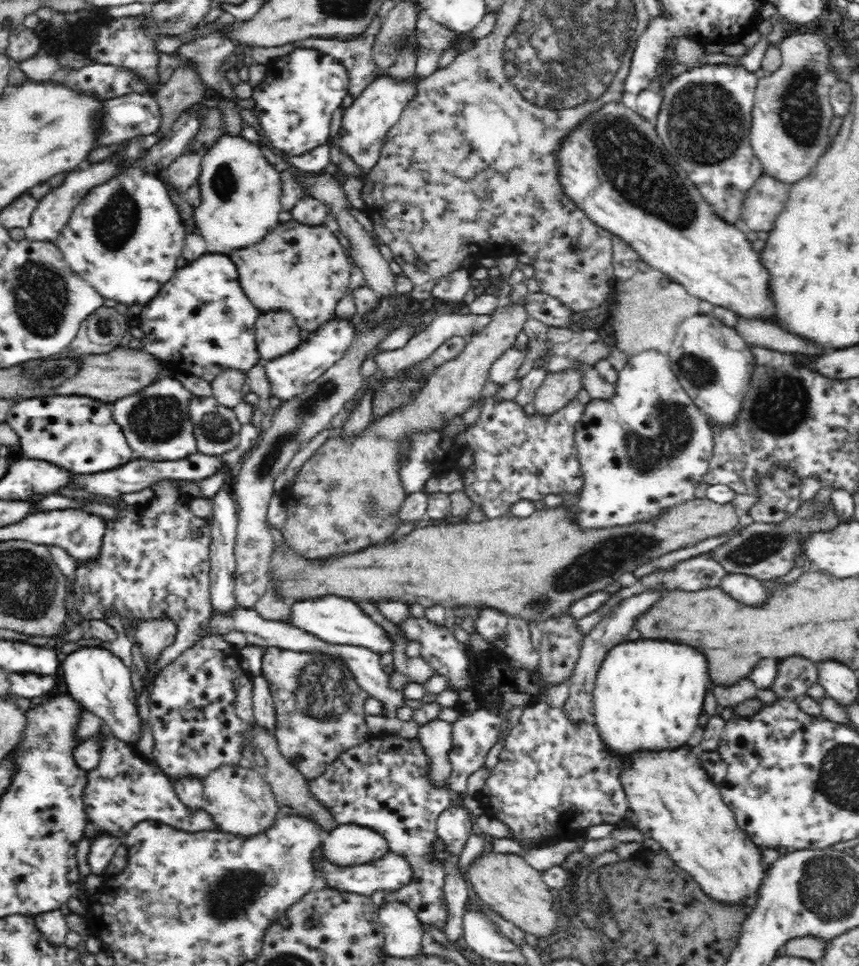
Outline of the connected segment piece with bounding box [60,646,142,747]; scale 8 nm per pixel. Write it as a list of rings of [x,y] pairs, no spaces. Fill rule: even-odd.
[[[82,646],[64,656],[61,656],[60,666],[68,685],[68,692],[82,701],[86,710],[102,719],[103,729],[107,733],[134,747],[142,734],[142,718],[137,710],[137,691],[130,674],[132,669],[112,650],[102,646]]]

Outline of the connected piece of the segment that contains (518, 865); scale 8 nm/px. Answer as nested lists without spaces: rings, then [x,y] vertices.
[[[510,852],[481,854],[468,866],[467,874],[476,896],[524,933],[539,939],[554,934],[554,928],[558,928],[560,915],[555,912],[550,888],[543,881],[542,873],[535,870],[522,856]]]

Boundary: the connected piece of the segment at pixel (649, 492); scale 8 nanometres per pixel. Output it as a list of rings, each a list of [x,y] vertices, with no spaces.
[[[656,350],[640,352],[631,356],[617,375],[614,396],[606,400],[592,398],[574,426],[583,483],[577,493],[562,493],[561,506],[572,512],[576,526],[582,530],[656,523],[668,508],[696,499],[696,488],[704,484],[712,456],[713,428],[700,408],[686,395],[666,355]]]

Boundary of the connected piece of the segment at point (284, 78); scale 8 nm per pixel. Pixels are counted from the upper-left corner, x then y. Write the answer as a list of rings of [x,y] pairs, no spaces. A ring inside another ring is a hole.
[[[298,48],[290,56],[274,58],[266,66],[266,79],[253,90],[256,106],[246,115],[260,129],[269,146],[289,156],[300,156],[326,144],[332,114],[348,95],[350,77],[346,65],[328,53]]]

